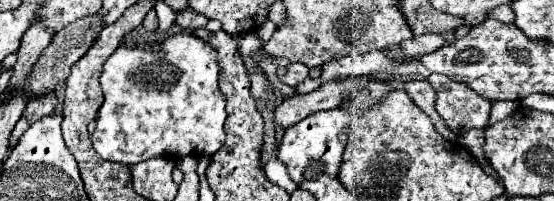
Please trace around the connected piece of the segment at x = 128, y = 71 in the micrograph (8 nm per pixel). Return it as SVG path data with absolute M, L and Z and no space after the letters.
M180 32L166 38L160 44L120 44L116 52L106 60L100 74L104 90L104 104L98 110L96 130L90 136L94 150L112 162L126 166L138 164L150 158L170 156L212 156L224 144L224 122L226 122L226 100L218 88L218 62L216 52L210 44L198 40L190 32Z

